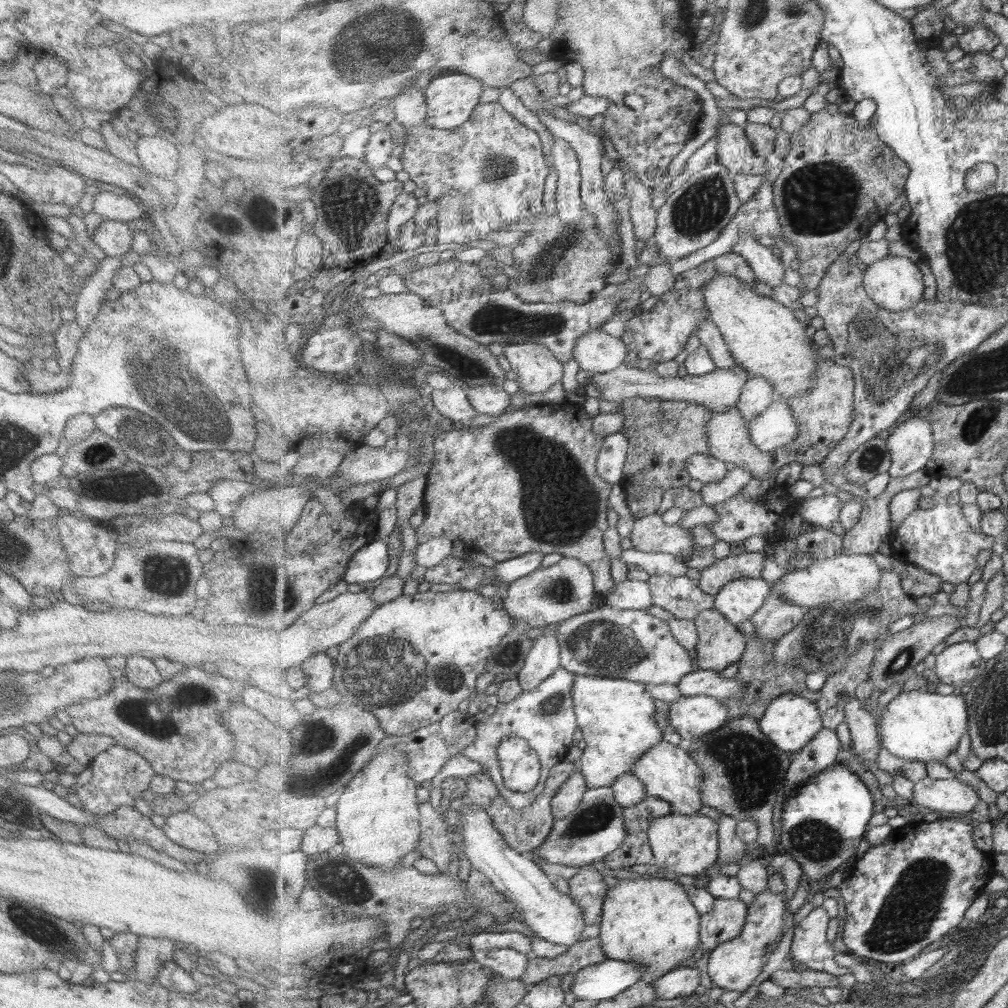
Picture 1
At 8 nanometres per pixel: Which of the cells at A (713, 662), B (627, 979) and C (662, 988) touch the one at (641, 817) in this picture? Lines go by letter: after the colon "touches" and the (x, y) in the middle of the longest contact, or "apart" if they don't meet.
A: apart
B: apart
C: apart

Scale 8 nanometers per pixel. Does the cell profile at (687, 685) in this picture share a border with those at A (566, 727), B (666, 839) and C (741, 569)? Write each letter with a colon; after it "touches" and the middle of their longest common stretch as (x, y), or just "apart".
A: apart
B: apart
C: apart

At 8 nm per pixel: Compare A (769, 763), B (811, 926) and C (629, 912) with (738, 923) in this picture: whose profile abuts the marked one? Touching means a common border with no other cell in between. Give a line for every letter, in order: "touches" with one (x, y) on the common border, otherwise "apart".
A: apart
B: apart
C: touches (699, 931)

